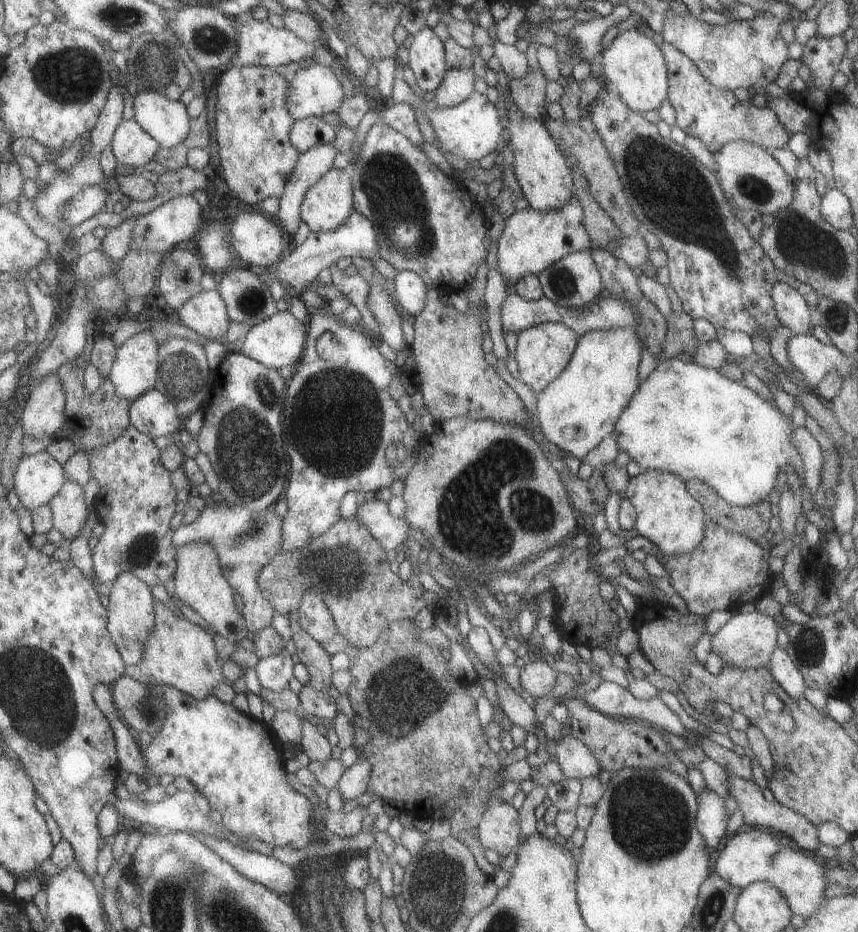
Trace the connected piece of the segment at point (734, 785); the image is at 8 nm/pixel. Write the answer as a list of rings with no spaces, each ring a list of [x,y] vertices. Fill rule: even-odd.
[[[727,778],[728,796],[732,796],[736,802],[736,808],[743,815],[742,822],[744,827],[750,828],[753,826],[764,826],[769,831],[774,830],[782,834],[782,838],[789,838],[793,841],[794,847],[799,847],[803,850],[813,851],[819,842],[817,840],[817,826],[811,824],[807,818],[803,818],[797,814],[795,810],[791,810],[769,797],[762,789],[751,780],[743,780],[740,778]]]

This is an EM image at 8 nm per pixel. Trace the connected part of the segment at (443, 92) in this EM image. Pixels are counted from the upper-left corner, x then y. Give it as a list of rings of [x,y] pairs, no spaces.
[[[473,68],[449,69],[441,86],[429,96],[438,108],[453,108],[473,94]]]

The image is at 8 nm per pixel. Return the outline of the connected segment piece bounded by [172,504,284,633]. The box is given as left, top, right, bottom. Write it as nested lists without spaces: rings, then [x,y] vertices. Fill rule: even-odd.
[[[237,505],[205,506],[190,524],[181,524],[174,531],[173,542],[179,548],[191,542],[209,542],[215,546],[225,578],[241,597],[248,629],[258,633],[271,624],[277,616],[273,606],[265,600],[259,586],[259,574],[281,551],[283,551],[284,517],[272,508],[253,512]]]

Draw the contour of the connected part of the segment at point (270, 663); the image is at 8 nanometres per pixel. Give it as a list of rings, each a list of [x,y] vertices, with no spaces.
[[[285,649],[269,658],[258,659],[254,670],[262,688],[280,691],[289,686],[295,665],[291,654]]]

